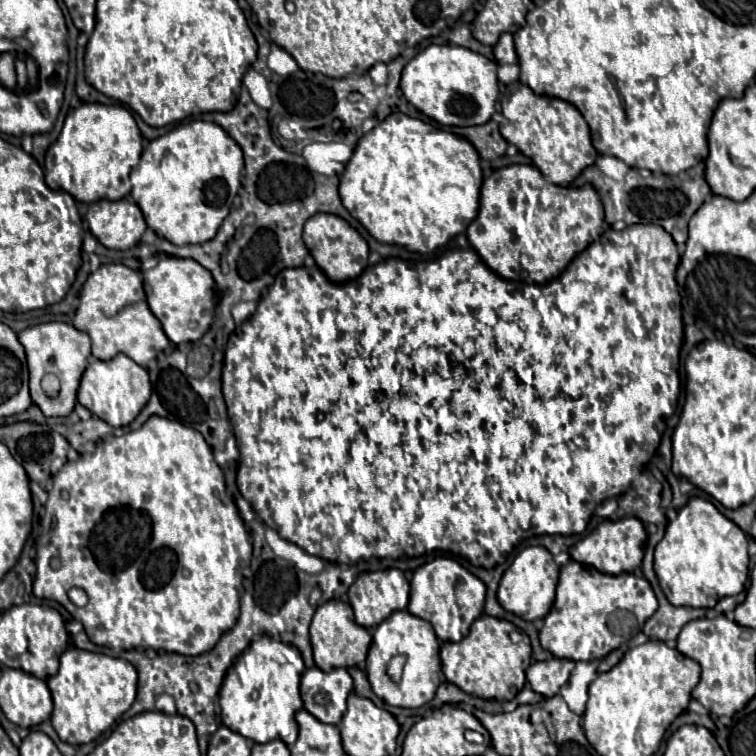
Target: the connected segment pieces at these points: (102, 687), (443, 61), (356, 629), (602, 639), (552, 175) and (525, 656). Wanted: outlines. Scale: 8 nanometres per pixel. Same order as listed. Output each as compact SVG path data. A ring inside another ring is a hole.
M70 648L60 656L60 670L46 680L52 690L52 726L68 744L86 744L108 730L136 700L136 668L124 658L112 658L80 648Z
M456 44L428 46L404 66L400 88L408 102L428 118L444 126L476 126L488 122L496 112L500 92L496 72L496 62L468 48Z
M328 600L328 602L324 602L322 606L316 608L314 620L310 624L310 638L312 638L316 666L324 672L328 672L330 666L350 668L350 666L362 664L366 660L368 648L372 644L370 632L364 626L356 624L352 606L342 602L342 600Z
M570 560L560 568L556 600L550 614L544 618L540 644L558 658L572 658L574 662L602 660L606 654L636 636L656 608L658 602L654 590L644 576L632 572L612 576Z
M520 84L516 92L502 100L502 116L506 120L500 124L500 134L526 154L550 182L566 186L582 172L582 168L596 162L598 152L592 146L590 128L578 108L566 100L538 96L532 88Z
M484 614L470 626L466 638L462 638L460 642L444 642L440 658L446 680L472 696L512 700L526 682L526 668L530 666L532 658L528 636L522 634L518 642L512 642L510 632L514 630L516 626L512 622Z

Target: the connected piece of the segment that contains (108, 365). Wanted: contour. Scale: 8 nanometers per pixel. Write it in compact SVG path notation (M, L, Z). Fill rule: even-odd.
M118 354L106 362L98 358L92 358L88 362L88 368L84 370L78 388L78 402L86 406L100 420L118 428L130 424L140 414L140 410L150 398L150 392L152 386L148 372L142 366L138 366L134 360L130 360L126 354Z

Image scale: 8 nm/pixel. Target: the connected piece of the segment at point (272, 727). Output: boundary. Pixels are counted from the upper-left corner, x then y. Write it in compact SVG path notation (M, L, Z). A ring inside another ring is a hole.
M262 636L250 644L248 652L228 670L220 688L220 718L230 730L236 730L252 742L270 742L280 738L288 746L296 742L298 724L294 714L302 708L300 698L300 676L304 662L296 646L288 646L270 636Z

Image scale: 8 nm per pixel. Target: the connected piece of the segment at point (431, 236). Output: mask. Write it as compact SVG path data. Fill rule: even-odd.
M390 114L384 122L364 134L340 176L340 198L354 218L378 240L400 244L412 252L428 254L444 246L450 238L462 234L478 214L478 198L482 186L482 166L476 148L454 132L442 130L420 118L406 114Z

